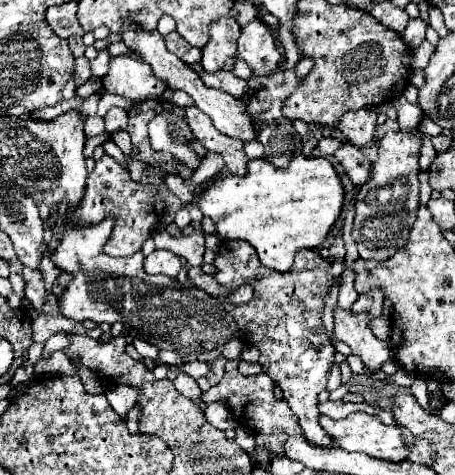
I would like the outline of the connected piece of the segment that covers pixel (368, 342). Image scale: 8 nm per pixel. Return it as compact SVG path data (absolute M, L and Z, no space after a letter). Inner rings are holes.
M335 308L335 338L345 342L353 354L361 356L367 372L379 372L387 360L391 360L393 350L387 342L381 342L369 330L367 314L353 314L351 310Z

